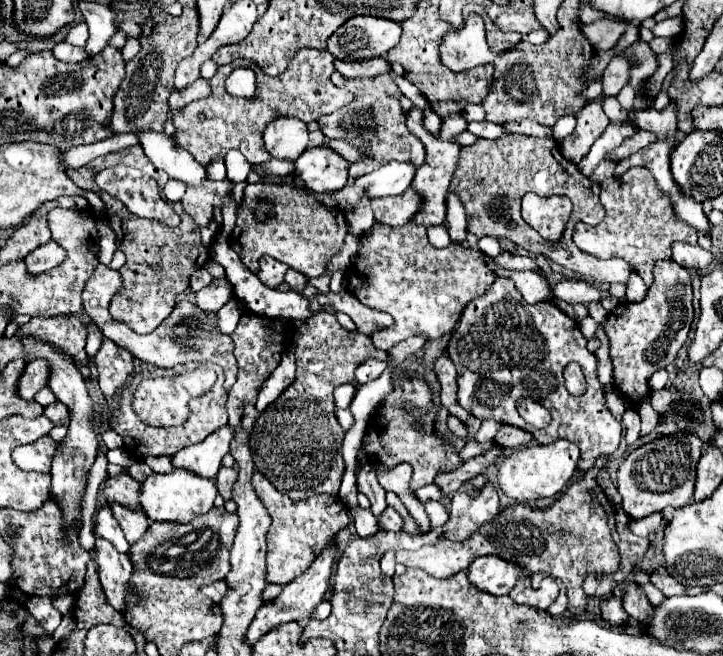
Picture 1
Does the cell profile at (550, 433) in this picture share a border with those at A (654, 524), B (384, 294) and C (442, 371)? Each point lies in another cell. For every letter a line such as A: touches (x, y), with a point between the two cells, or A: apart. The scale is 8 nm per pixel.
A: apart
B: touches (473, 300)
C: touches (456, 392)

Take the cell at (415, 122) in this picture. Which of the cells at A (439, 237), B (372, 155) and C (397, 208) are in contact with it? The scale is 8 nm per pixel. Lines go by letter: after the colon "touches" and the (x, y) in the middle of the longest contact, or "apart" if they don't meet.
A: touches (435, 225)
B: touches (419, 139)
C: touches (420, 203)

